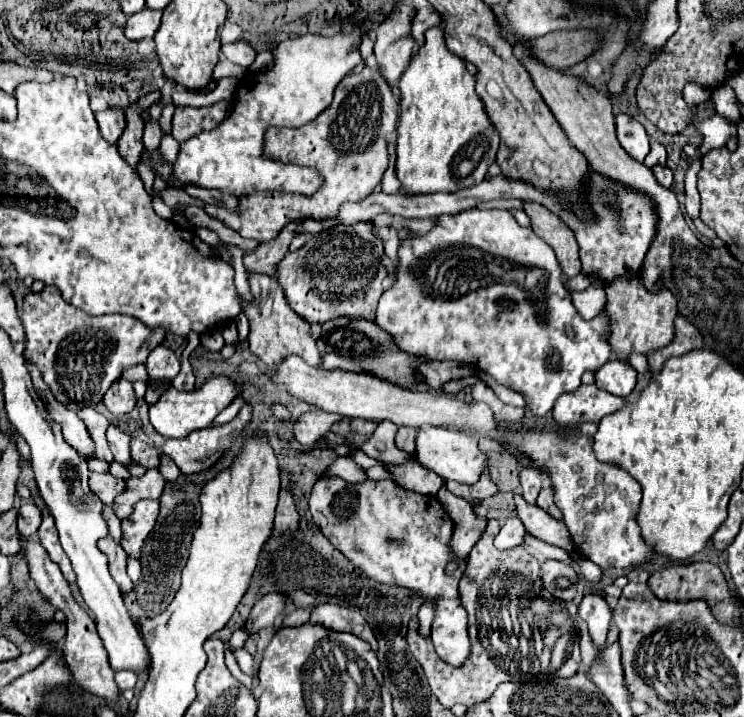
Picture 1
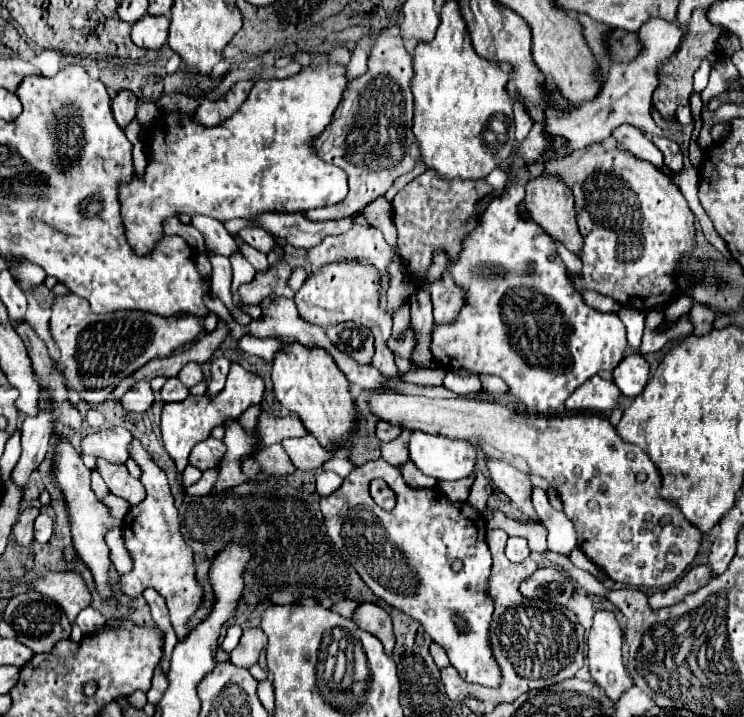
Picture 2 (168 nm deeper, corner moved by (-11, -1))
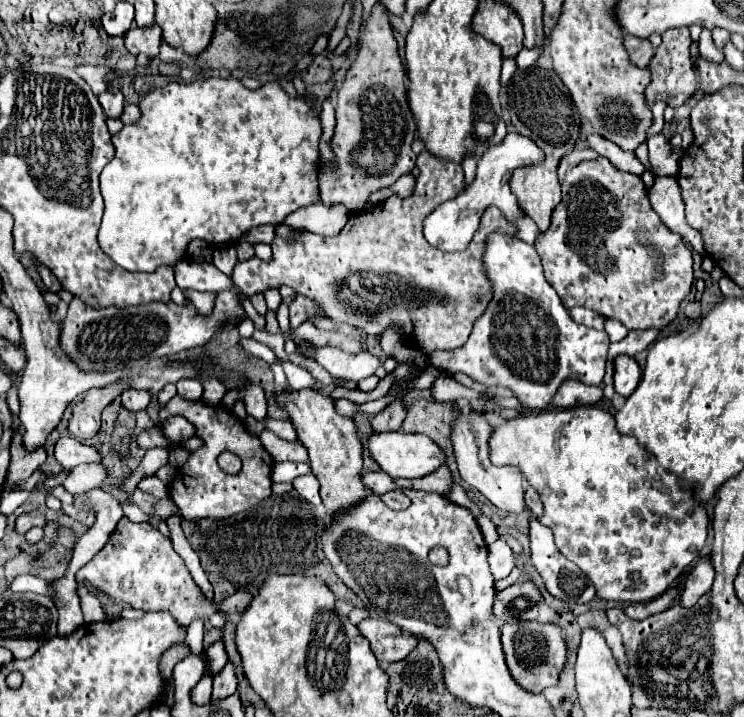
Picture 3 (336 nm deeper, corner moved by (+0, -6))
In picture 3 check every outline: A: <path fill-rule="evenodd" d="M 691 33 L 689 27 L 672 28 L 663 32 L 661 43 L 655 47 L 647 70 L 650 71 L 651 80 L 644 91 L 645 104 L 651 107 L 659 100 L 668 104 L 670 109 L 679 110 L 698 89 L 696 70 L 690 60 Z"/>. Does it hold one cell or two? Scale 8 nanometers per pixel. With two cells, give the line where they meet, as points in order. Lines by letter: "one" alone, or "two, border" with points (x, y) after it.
A: one

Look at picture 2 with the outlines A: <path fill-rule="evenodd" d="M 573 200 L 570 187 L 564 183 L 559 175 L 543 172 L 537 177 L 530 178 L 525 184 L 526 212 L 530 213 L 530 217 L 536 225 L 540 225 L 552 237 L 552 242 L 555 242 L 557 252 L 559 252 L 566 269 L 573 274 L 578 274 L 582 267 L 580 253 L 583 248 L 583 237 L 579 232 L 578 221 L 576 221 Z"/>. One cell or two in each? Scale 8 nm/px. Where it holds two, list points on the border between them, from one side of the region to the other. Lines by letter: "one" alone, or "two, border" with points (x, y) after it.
A: two, border (552, 238), (556, 238), (565, 247), (579, 256)

